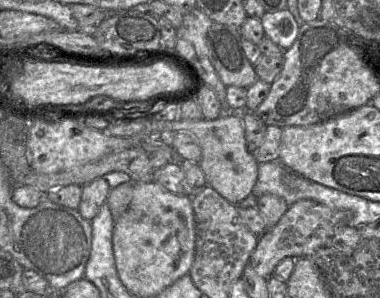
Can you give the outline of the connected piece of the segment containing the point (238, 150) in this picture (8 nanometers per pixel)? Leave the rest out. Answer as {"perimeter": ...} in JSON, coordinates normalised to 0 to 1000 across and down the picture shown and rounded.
{"perimeter":[[[592,376],[568,399],[526,399],[524,406],[505,403],[458,403],[458,406],[426,406],[424,416],[403,409],[400,426],[411,433],[400,443],[429,440],[482,440],[500,446],[521,477],[529,493],[532,520],[524,554],[539,587],[547,624],[568,638],[587,664],[600,678],[624,688],[663,651],[668,624],[679,601],[679,557],[682,547],[671,534],[663,513],[658,513],[647,490],[645,436],[637,406],[634,383],[616,376]]]}

